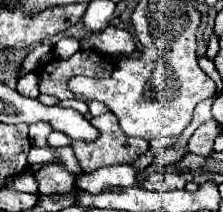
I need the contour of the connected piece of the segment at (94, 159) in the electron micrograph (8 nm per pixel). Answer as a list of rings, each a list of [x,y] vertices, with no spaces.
[[[112,112],[92,118],[90,124],[100,132],[100,136],[92,142],[80,142],[80,140],[72,142],[72,150],[80,162],[82,172],[86,174],[102,166],[114,166],[114,164],[132,166],[150,146],[146,140],[124,136]]]

